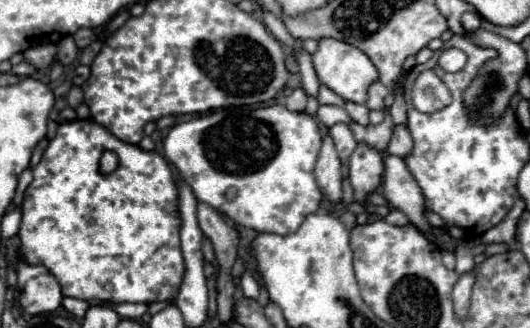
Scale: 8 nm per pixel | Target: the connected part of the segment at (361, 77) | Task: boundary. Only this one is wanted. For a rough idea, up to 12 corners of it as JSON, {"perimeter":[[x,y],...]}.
{"perimeter":[[319,41],[313,67],[341,99],[367,101],[377,67],[357,47]]}

